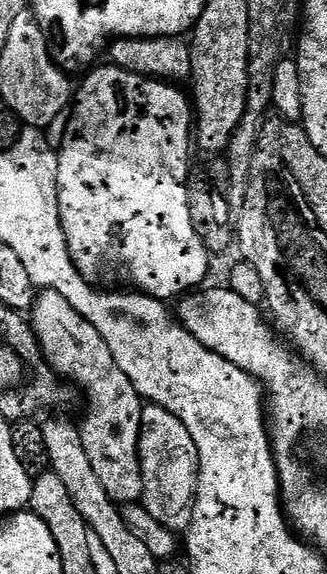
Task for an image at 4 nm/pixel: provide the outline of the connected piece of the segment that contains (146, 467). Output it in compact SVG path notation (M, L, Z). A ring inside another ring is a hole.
M146 404L141 410L141 474L145 480L145 509L163 527L174 531L188 530L193 517L193 498L197 489L197 453L195 443L183 425L161 406Z

